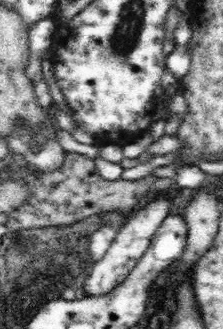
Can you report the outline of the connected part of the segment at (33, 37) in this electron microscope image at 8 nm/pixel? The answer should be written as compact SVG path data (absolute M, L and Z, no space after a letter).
M46 17L46 19L35 21L29 29L30 59L25 71L31 81L39 82L43 78L41 61L45 52L51 49L56 26L51 17Z

